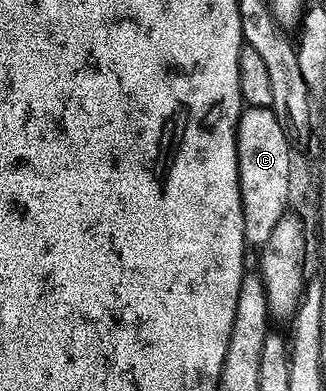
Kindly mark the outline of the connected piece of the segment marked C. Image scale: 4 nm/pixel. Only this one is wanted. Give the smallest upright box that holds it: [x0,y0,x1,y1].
[235,106,291,248]

